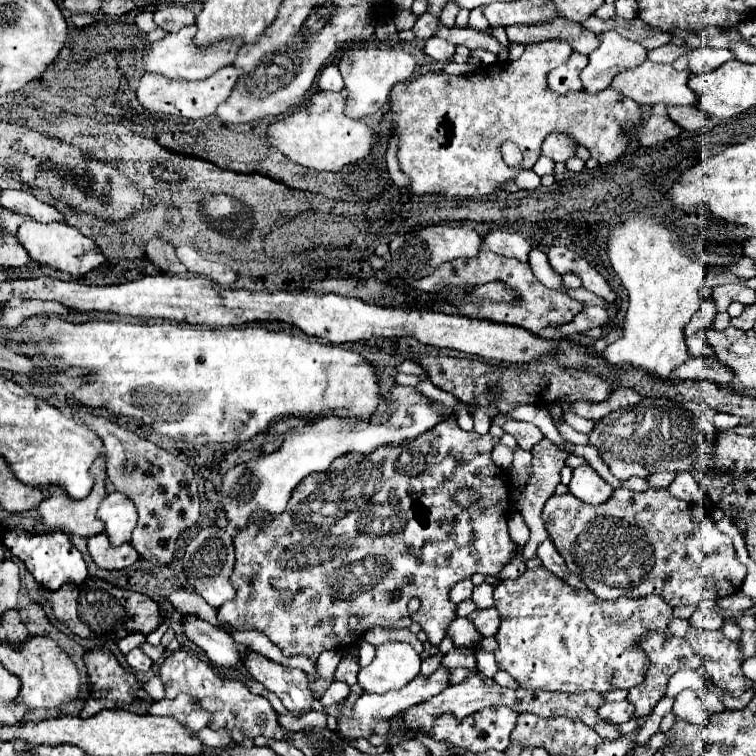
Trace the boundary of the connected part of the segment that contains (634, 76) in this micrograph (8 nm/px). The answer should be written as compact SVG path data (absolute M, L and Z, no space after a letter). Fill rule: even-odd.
M643 61L635 69L627 69L615 75L611 87L625 97L633 99L639 105L655 105L655 103L665 103L665 105L697 105L695 91L687 85L691 71L675 71L671 65L663 63L653 63L653 61Z

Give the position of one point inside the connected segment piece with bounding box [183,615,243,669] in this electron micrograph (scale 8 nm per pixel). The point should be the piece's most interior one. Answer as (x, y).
(223, 651)

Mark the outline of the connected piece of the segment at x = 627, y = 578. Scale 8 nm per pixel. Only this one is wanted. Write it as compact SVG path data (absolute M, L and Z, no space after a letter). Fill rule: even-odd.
M619 487L615 489L613 497L601 505L589 505L589 503L583 503L579 501L575 495L571 493L565 493L565 495L553 495L547 503L545 503L545 509L543 509L543 521L545 521L545 527L549 531L549 537L553 539L557 551L561 553L561 557L565 559L567 567L571 573L575 573L583 583L585 587L595 593L599 599L619 599L619 597L645 597L645 595L661 595L667 599L669 605L677 607L677 605L699 605L701 601L705 599L721 599L725 595L731 595L735 591L739 591L741 583L743 583L743 577L745 577L745 567L735 559L735 549L733 549L733 543L731 539L717 531L715 529L715 523L711 519L711 515L707 513L705 507L701 507L699 503L691 505L687 501L681 501L677 497L673 497L667 489L647 489L643 493L635 493L627 487Z

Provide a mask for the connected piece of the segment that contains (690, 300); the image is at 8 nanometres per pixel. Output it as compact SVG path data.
M635 213L623 223L613 225L611 231L605 235L605 243L607 243L607 257L611 261L611 267L619 275L619 279L623 281L629 293L629 309L623 323L623 337L607 345L599 357L613 369L635 367L635 369L645 369L645 373L649 373L651 377L667 379L675 367L679 367L683 361L689 359L683 327L699 309L699 289L703 287L707 269L703 263L699 263L697 259L689 257L683 251L685 241L679 241L675 229L671 229L663 219L655 215Z

